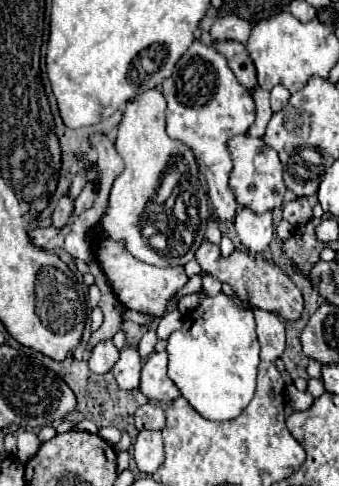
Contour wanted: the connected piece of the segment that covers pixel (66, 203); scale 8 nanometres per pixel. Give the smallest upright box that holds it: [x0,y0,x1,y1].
[53,196,73,228]

